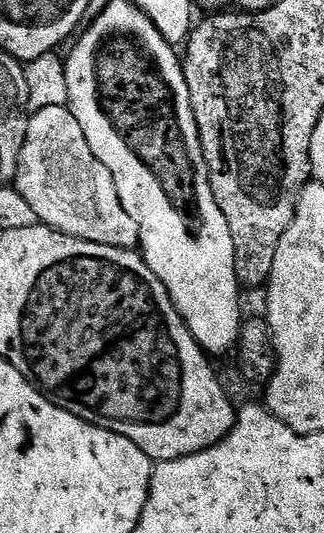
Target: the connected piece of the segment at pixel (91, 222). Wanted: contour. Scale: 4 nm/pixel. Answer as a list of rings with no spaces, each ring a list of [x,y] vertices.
[[[48,106],[31,115],[28,138],[24,138],[24,150],[20,150],[16,187],[20,194],[24,194],[32,210],[36,210],[39,221],[45,227],[88,242],[100,242],[104,246],[131,250],[139,247],[138,224],[128,218],[128,210],[124,210],[120,202],[120,194],[108,166],[92,154],[92,146],[88,146],[88,138],[84,138],[84,130],[80,130],[80,122],[76,122],[69,107]]]

